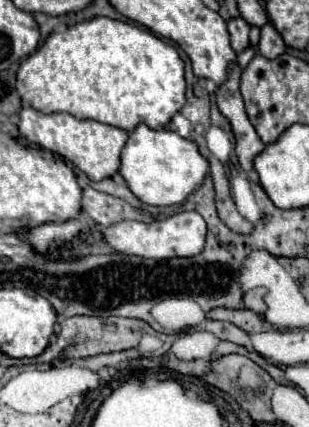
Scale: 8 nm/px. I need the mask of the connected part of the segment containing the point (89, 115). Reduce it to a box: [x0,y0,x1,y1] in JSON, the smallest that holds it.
[17,17,185,133]

